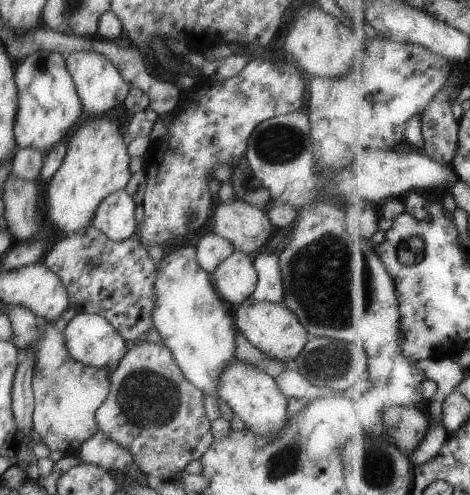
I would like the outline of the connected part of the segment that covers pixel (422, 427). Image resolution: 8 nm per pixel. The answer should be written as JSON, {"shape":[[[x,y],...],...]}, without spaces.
{"shape":[[[395,407],[385,413],[382,430],[392,441],[396,440],[401,452],[411,455],[426,440],[432,424],[420,408]]]}

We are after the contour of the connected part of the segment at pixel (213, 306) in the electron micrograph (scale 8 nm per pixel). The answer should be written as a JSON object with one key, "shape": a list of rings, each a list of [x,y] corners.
{"shape":[[[196,247],[176,248],[164,256],[157,268],[153,326],[162,337],[163,344],[172,352],[186,380],[205,397],[214,398],[218,402],[221,418],[231,422],[235,415],[219,397],[219,385],[223,371],[235,360],[237,350],[233,309],[217,294],[211,274],[198,263]]]}

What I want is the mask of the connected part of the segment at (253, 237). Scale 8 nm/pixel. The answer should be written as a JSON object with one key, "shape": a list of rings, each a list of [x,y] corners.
{"shape":[[[238,198],[213,209],[214,233],[228,240],[236,251],[256,256],[266,249],[274,226],[264,209]]]}

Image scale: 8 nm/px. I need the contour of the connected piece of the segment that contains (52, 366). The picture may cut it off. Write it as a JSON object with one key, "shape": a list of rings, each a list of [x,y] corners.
{"shape":[[[3,304],[5,314],[9,317],[13,331],[13,343],[19,350],[31,351],[35,355],[35,366],[31,386],[33,389],[35,406],[33,413],[33,430],[42,438],[50,451],[58,451],[63,454],[78,453],[82,444],[99,432],[96,423],[95,413],[98,408],[107,400],[110,391],[111,370],[106,368],[95,368],[81,364],[78,360],[70,357],[66,348],[64,331],[56,330],[55,323],[43,317],[37,316],[28,308],[19,305]]]}

